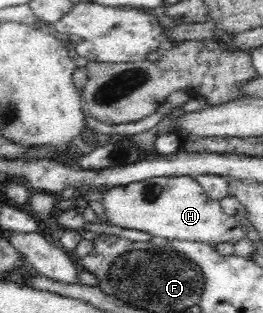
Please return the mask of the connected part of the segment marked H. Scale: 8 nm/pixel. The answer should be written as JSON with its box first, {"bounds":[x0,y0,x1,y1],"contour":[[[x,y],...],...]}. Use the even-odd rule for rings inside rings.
{"bounds":[102,176,247,245],"contour":[[[155,176],[121,184],[109,188],[103,193],[102,206],[108,223],[119,225],[123,229],[137,229],[137,231],[149,233],[153,239],[201,242],[211,245],[227,241],[235,245],[247,233],[247,231],[233,229],[233,227],[237,227],[238,219],[236,216],[225,213],[219,204],[219,200],[210,198],[193,176]]]}

